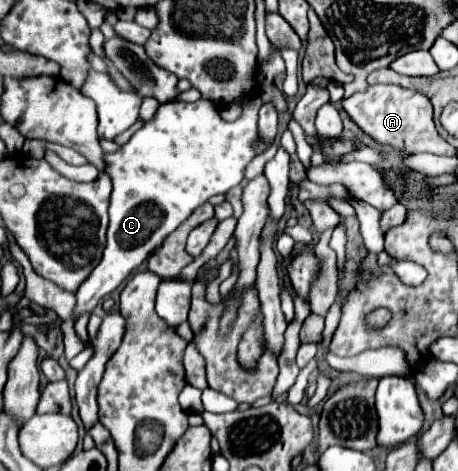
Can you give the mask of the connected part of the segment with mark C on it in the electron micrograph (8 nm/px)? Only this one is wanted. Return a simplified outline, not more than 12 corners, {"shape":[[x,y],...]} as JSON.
{"shape":[[262,100],[236,122],[160,104],[116,152],[106,250],[74,320],[198,206],[244,180]]}

